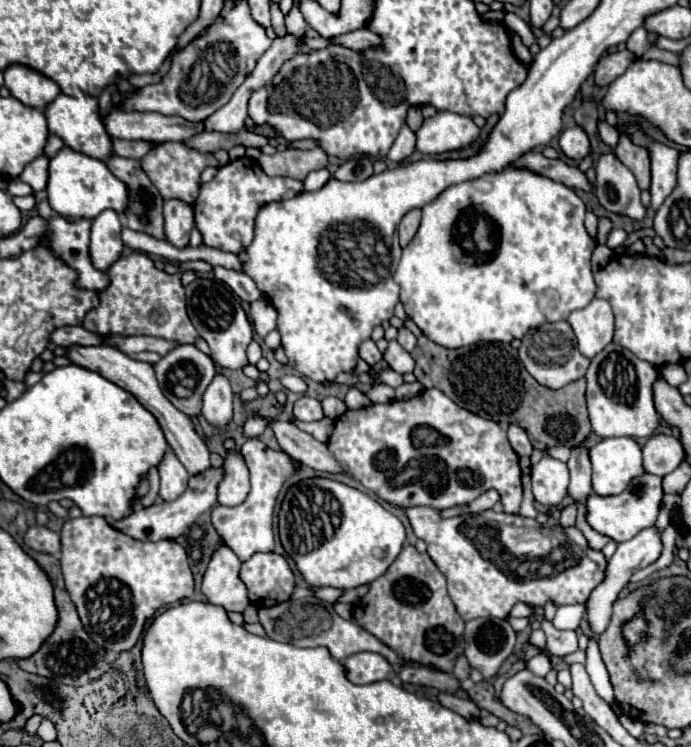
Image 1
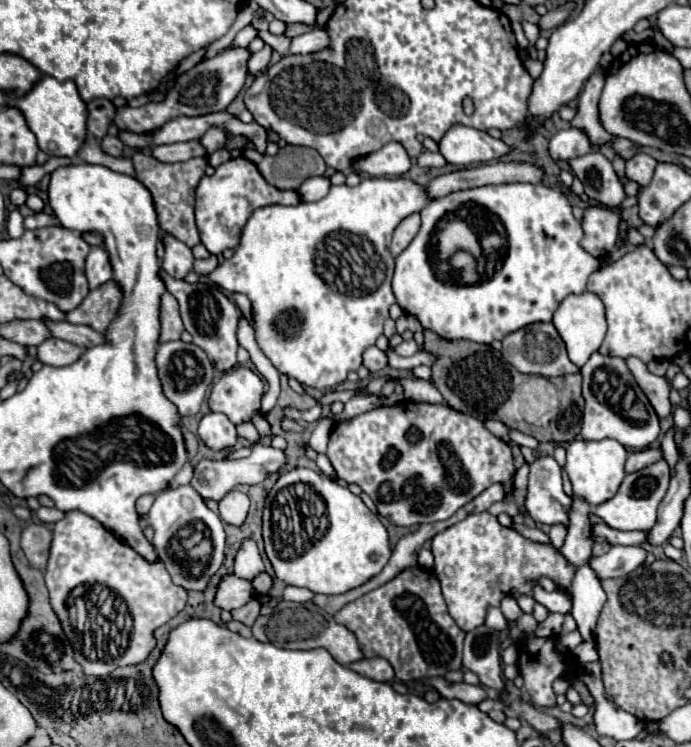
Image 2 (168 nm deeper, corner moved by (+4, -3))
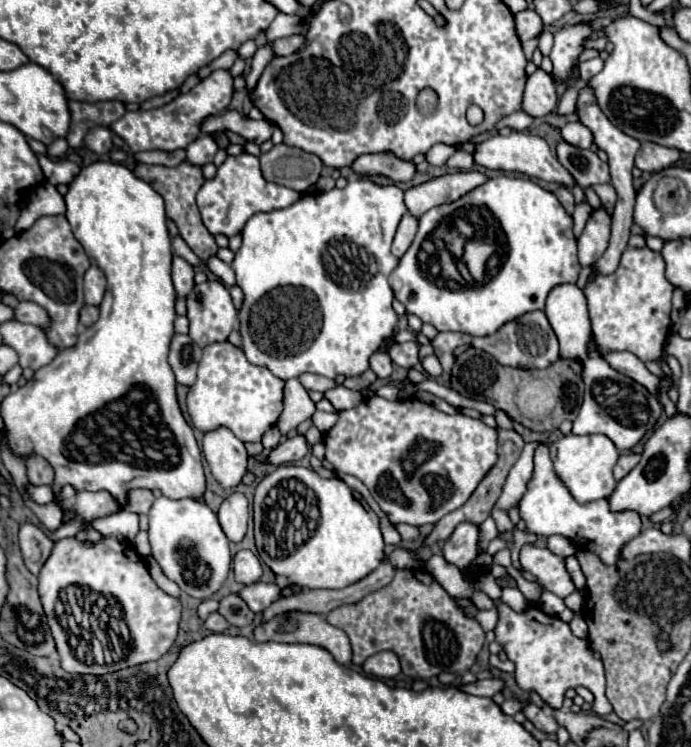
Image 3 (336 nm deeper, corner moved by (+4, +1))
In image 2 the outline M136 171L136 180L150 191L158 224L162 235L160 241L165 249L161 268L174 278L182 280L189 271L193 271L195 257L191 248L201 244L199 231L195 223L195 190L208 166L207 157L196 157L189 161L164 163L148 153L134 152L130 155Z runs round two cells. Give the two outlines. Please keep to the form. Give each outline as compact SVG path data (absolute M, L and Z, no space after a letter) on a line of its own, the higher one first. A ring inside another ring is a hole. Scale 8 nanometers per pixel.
M134 152L130 155L136 171L136 180L150 191L158 224L162 234L169 234L188 245L201 244L199 231L195 223L195 190L208 166L207 157L196 157L189 161L164 163L148 153Z
M169 234L160 235L160 241L165 249L161 268L176 280L184 279L189 271L193 271L195 257L191 247Z

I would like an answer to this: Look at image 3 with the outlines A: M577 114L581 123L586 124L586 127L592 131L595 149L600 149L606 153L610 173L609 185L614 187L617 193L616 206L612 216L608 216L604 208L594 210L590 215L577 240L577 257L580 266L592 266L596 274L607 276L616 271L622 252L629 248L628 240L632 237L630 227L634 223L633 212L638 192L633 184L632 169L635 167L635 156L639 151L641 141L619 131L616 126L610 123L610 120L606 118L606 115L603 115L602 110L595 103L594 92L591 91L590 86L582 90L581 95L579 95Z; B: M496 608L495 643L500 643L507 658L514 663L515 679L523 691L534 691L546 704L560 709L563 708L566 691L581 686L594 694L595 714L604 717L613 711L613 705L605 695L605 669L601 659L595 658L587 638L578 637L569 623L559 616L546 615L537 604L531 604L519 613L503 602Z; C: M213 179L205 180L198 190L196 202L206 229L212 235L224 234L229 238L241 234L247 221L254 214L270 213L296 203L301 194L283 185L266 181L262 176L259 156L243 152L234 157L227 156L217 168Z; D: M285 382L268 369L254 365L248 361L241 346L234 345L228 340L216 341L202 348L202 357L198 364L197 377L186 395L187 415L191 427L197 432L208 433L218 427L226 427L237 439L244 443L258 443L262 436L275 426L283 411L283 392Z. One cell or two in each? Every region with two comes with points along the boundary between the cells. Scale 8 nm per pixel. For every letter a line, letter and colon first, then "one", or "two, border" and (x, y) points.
A: two, border (611, 216), (608, 244), (601, 255), (590, 265)
B: one
C: one
D: one

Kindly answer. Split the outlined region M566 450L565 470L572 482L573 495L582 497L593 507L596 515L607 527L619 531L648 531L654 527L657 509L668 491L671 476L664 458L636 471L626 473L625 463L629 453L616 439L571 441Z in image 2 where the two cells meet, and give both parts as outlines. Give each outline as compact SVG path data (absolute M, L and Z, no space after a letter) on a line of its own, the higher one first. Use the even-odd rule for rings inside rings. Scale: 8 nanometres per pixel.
M578 438L571 441L565 450L565 470L570 482L572 482L574 496L582 497L595 508L616 495L622 480L627 475L625 463L629 453L622 443L611 438L601 439L600 441L587 441Z
M662 458L661 461L652 463L645 469L627 474L616 495L593 508L593 515L596 515L601 522L605 523L607 527L612 527L612 529L647 532L656 523L657 509L666 496L670 481L668 464Z

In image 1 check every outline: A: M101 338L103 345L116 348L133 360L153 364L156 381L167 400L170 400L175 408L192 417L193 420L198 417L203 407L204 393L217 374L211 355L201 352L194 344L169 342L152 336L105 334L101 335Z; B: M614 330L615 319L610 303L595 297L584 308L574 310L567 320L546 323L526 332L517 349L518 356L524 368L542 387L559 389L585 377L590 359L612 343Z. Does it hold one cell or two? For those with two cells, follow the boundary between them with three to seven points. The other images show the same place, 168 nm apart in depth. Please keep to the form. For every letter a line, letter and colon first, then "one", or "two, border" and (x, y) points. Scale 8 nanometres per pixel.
A: two, border (179, 343), (166, 353), (153, 365)
B: two, border (567, 320), (575, 336), (577, 349), (589, 359)

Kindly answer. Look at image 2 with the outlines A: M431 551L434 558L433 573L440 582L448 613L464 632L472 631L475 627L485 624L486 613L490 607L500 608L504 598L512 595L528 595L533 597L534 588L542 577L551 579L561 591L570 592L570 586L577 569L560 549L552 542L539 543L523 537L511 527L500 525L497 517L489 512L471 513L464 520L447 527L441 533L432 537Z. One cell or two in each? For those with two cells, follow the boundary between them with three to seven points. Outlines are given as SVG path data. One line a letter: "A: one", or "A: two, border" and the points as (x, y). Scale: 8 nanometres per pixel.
A: one

